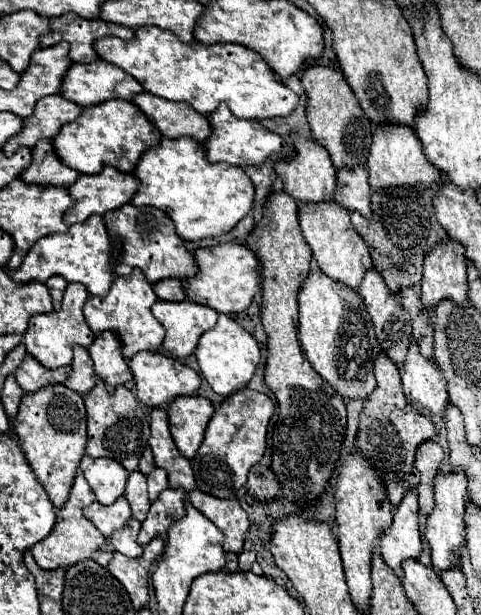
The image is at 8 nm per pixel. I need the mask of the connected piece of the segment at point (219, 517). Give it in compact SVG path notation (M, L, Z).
M189 491L189 499L209 521L213 521L225 535L225 551L241 553L245 533L249 531L249 517L237 499L217 499L201 491Z

